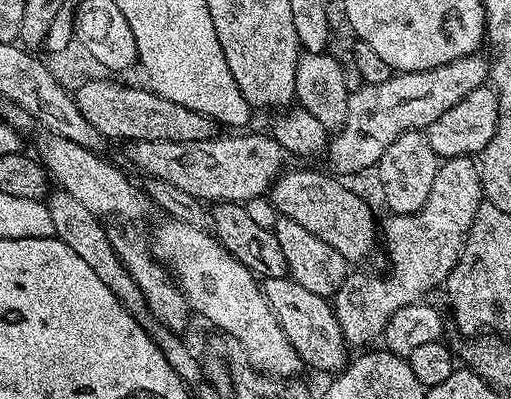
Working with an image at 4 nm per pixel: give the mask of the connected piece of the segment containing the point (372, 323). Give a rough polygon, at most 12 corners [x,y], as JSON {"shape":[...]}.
{"shape":[[471,156],[439,164],[428,203],[390,219],[395,277],[332,298],[351,346],[454,270],[483,203]]}

